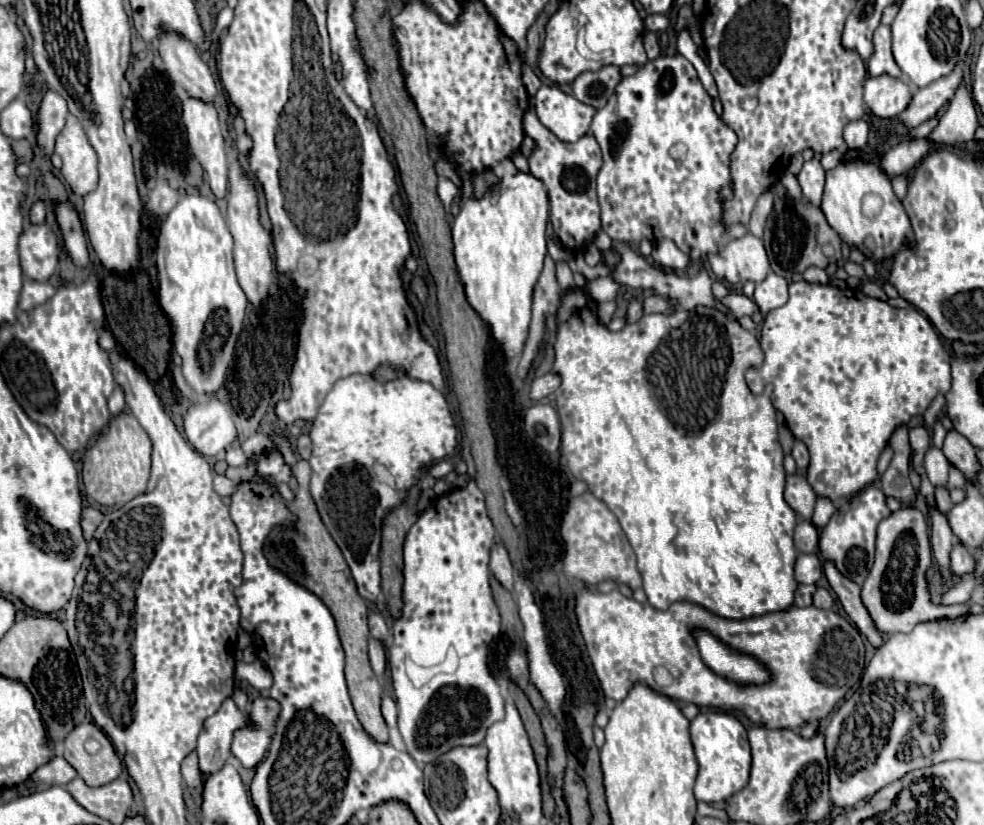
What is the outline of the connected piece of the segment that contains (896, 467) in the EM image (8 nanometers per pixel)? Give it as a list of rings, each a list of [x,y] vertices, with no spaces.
[[[899,427],[893,437],[889,439],[889,445],[893,447],[895,455],[887,467],[887,471],[881,475],[883,493],[887,497],[893,497],[901,501],[901,505],[915,505],[917,493],[909,481],[909,465],[911,465],[911,445],[907,439],[907,427]]]

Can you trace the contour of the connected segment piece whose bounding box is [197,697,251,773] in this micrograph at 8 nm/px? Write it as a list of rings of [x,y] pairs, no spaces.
[[[231,697],[223,701],[221,709],[205,721],[203,731],[199,733],[197,755],[203,773],[217,773],[227,763],[227,759],[231,757],[229,747],[233,741],[233,733],[247,727],[249,723],[249,713],[241,711]]]

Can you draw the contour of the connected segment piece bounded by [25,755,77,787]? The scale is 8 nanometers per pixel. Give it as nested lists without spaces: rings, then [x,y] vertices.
[[[57,755],[53,761],[39,767],[25,785],[31,787],[31,785],[41,783],[41,785],[61,785],[61,787],[65,787],[75,777],[77,777],[77,771],[61,755]]]

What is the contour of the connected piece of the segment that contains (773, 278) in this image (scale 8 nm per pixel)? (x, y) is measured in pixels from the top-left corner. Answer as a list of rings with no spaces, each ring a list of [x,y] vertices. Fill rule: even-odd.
[[[769,273],[765,281],[757,283],[753,301],[759,307],[761,315],[767,315],[771,309],[783,307],[787,303],[787,281],[781,275]]]

